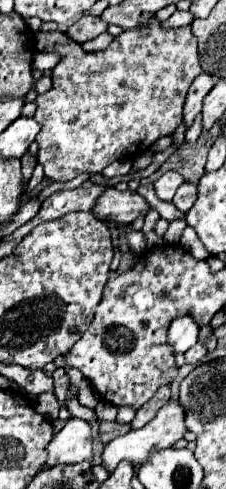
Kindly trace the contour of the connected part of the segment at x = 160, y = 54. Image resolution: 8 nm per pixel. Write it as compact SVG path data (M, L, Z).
M151 18L143 28L135 28L135 30L125 30L123 34L119 34L105 50L101 52L85 52L81 48L81 44L77 44L75 40L71 40L67 34L63 32L37 32L35 36L35 48L39 52L59 52L63 56L63 60L53 68L53 80L55 80L55 86L45 92L45 94L39 94L37 96L37 112L35 112L35 120L39 124L43 124L41 132L37 134L35 142L39 146L39 152L37 152L37 162L45 168L45 176L49 180L55 180L55 182L67 182L67 180L73 180L75 176L79 174L95 174L95 172L103 172L103 168L115 160L125 160L125 158L133 158L137 152L139 152L139 144L141 144L141 152L147 152L161 136L167 136L167 134L173 134L175 128L179 126L181 118L183 118L183 104L185 104L185 96L187 96L187 90L191 86L191 82L203 72L201 70L201 64L199 64L199 50L197 50L197 38L193 36L191 32L191 26L183 26L183 28L171 28L171 30L165 30L161 28L159 20L157 18Z

